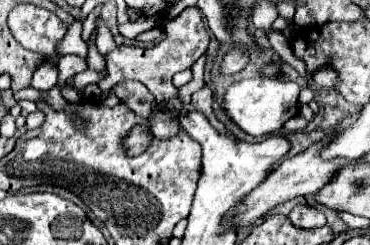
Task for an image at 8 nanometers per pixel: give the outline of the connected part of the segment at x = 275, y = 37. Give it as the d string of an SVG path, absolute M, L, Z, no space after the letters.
M272 32L268 35L270 46L280 56L283 62L288 63L289 66L293 66L303 78L307 78L307 82L311 82L311 78L307 76L307 70L305 70L305 63L302 60L297 60L293 54L288 39L281 32Z

